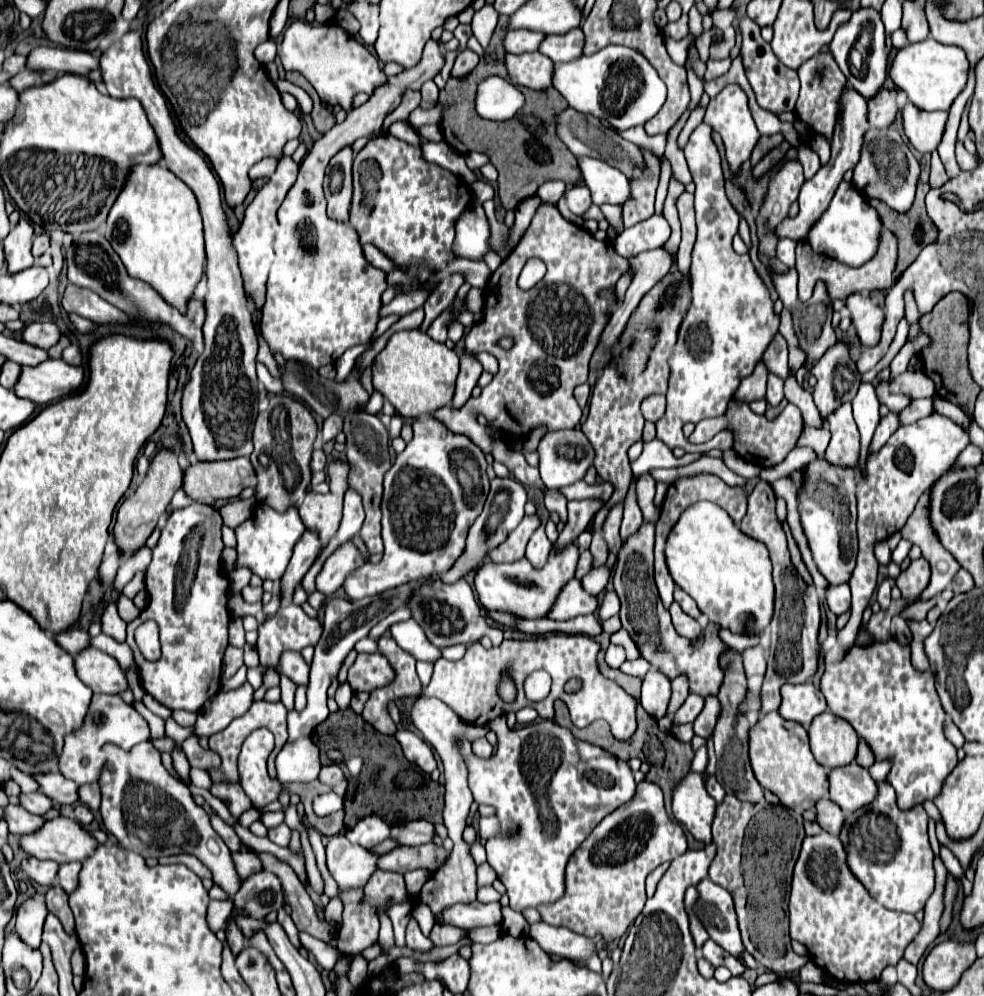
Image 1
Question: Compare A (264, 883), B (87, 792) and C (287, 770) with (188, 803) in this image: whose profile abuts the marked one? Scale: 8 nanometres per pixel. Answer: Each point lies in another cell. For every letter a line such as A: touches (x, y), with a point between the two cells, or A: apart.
A: touches (238, 888)
B: touches (100, 795)
C: apart

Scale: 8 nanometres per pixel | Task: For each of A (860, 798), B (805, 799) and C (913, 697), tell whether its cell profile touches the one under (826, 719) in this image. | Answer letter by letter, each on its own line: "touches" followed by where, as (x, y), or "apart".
A: touches (842, 765)
B: touches (813, 754)
C: touches (846, 720)

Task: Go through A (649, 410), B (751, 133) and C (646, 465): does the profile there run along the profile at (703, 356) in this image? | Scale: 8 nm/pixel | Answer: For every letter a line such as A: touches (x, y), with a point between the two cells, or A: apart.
A: touches (664, 409)
B: touches (707, 125)
C: touches (664, 443)

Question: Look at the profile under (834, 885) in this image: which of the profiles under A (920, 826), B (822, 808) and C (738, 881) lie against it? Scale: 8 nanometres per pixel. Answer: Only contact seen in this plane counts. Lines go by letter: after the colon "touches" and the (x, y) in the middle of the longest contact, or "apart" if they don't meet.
A: touches (863, 885)
B: touches (830, 833)
C: touches (790, 885)

